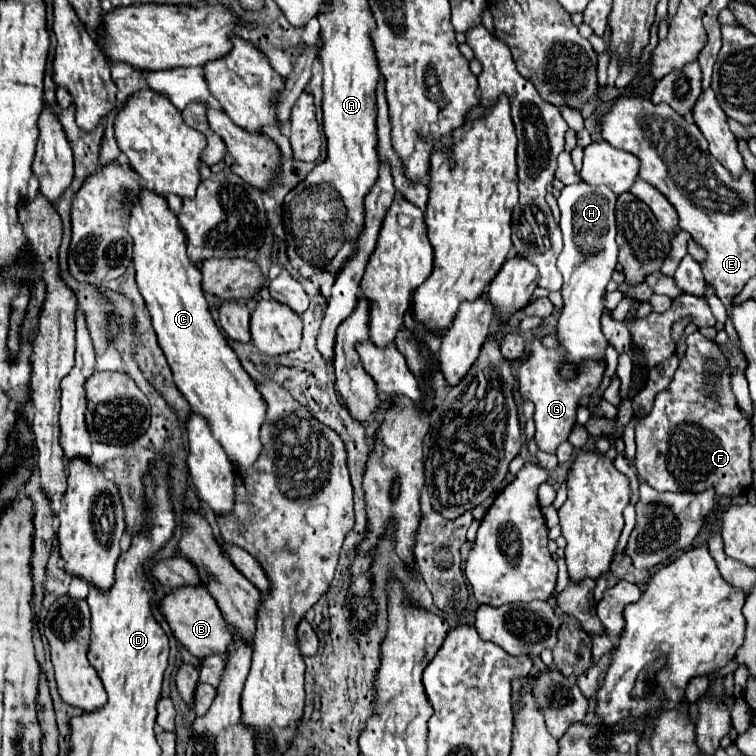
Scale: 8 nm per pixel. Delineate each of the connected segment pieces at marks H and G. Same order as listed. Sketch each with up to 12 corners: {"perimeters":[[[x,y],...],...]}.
{"perimeters":[[[563,187],[563,377],[601,359],[617,263],[609,187]],[[531,339],[517,369],[519,395],[535,405],[535,443],[555,453],[597,391],[605,365],[563,379],[563,349]]]}

